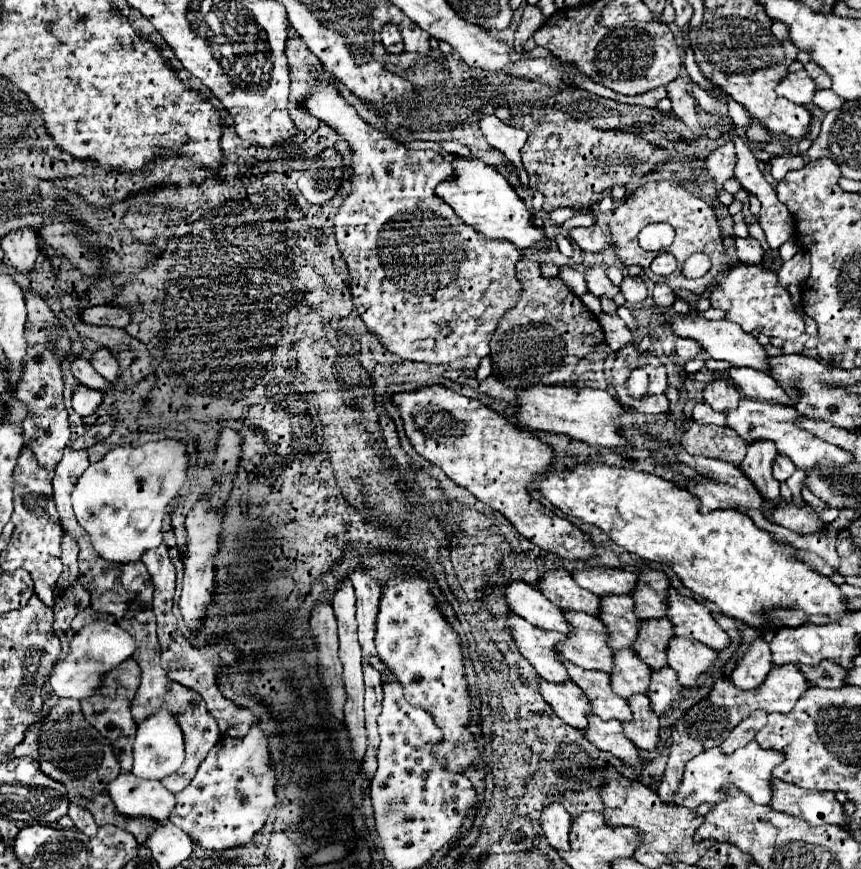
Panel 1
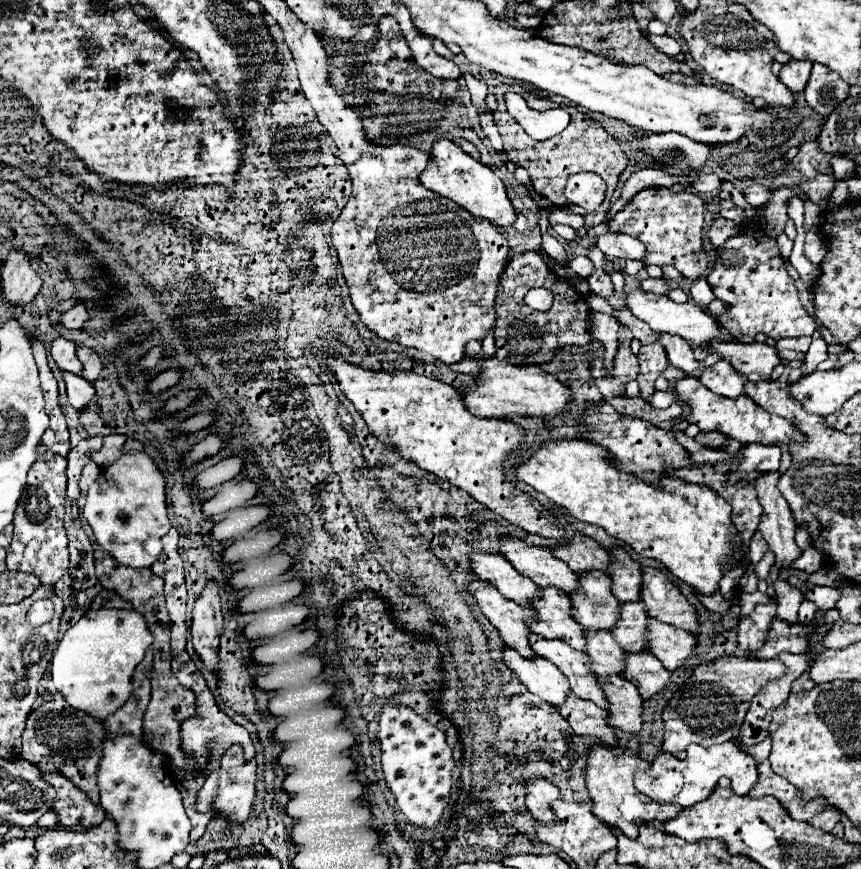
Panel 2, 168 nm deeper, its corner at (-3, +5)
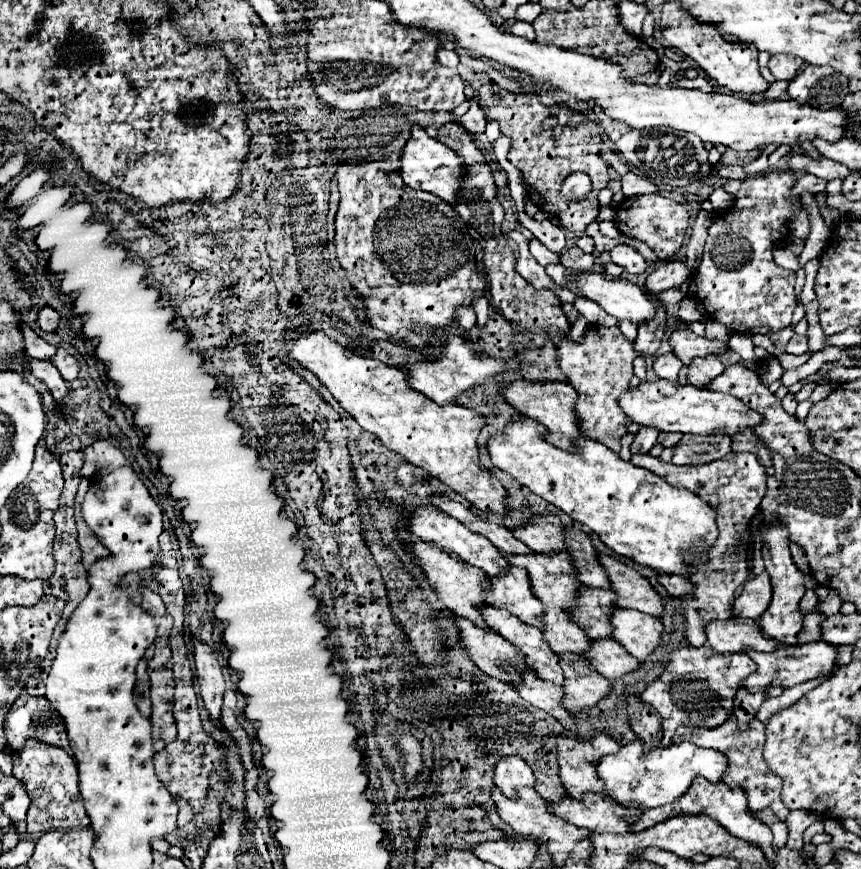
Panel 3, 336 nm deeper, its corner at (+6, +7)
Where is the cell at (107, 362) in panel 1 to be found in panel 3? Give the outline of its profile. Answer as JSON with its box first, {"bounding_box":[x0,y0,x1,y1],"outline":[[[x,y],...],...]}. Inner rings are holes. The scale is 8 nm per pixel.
{"bounding_box":[51,348,79,382],"outline":[[[57,348],[57,354],[51,358],[51,362],[55,364],[55,368],[61,372],[63,380],[71,382],[77,378],[79,374],[79,362],[77,358],[73,358],[65,348]]]}

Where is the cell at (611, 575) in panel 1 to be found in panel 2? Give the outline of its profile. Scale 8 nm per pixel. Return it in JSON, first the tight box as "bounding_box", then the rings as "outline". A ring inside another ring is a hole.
{"bounding_box":[554,534,610,574],"outline":[[[576,534],[570,542],[554,550],[554,556],[564,560],[576,574],[586,574],[590,570],[606,572],[610,566],[610,552],[588,536]]]}

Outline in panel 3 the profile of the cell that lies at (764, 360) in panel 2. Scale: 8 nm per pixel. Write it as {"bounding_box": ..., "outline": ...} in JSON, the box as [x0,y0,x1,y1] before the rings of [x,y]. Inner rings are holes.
{"bounding_box":[669,330,727,366],"outline":[[[675,330],[669,336],[669,346],[673,350],[673,354],[685,364],[689,366],[693,358],[697,356],[707,356],[707,354],[725,354],[727,344],[719,342],[719,340],[707,340],[703,336],[693,334],[691,330]]]}

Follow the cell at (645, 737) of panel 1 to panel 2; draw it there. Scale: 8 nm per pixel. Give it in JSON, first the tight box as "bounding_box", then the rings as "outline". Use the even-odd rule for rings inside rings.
{"bounding_box":[598,676,644,734],"outline":[[[608,676],[598,678],[602,684],[602,690],[606,692],[606,698],[610,702],[610,720],[608,724],[614,726],[620,732],[638,734],[644,726],[642,714],[644,714],[644,700],[640,698],[640,692],[632,682],[626,682],[624,676]]]}

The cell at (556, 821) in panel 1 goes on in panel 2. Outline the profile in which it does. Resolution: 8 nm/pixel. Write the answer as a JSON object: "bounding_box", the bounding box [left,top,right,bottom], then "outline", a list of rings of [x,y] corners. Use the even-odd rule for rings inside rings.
{"bounding_box":[526,778,560,824],"outline":[[[534,778],[528,782],[528,796],[526,796],[526,806],[530,810],[530,814],[534,816],[534,820],[544,822],[544,824],[552,824],[556,822],[556,816],[552,814],[552,806],[550,800],[558,800],[560,792],[554,784],[550,784],[544,778]]]}

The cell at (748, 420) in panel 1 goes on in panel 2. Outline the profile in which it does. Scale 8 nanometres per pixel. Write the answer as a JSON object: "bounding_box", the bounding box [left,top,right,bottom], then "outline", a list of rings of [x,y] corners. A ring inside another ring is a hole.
{"bounding_box":[674,376,804,446],"outline":[[[686,376],[686,378],[678,380],[674,384],[674,388],[678,392],[678,400],[688,398],[688,402],[690,402],[690,412],[686,414],[686,420],[698,424],[702,432],[718,430],[730,438],[736,438],[742,444],[754,442],[754,444],[772,446],[772,444],[800,444],[800,442],[804,442],[804,434],[800,434],[800,430],[796,430],[796,426],[792,426],[786,418],[780,418],[780,416],[766,412],[762,406],[758,406],[746,394],[738,396],[736,400],[712,394],[708,388],[704,388],[700,384],[700,380],[696,376]]]}

